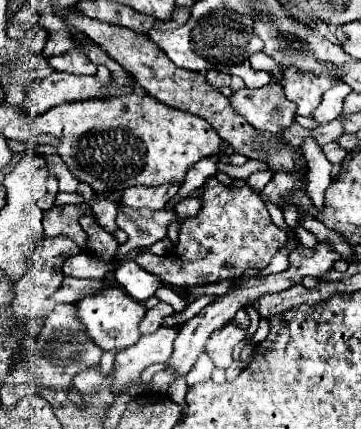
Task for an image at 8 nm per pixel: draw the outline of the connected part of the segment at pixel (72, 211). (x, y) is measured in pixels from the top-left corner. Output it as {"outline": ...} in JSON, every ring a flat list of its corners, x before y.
{"outline":[[54,205,50,211,44,213,42,225,44,225,44,231,48,231,48,237,52,235,70,237,84,251,88,235,80,225,80,217,85,214,80,205,62,205,62,207]]}

